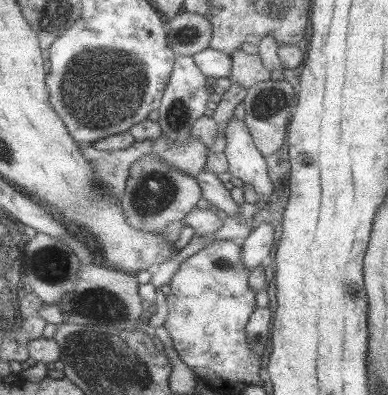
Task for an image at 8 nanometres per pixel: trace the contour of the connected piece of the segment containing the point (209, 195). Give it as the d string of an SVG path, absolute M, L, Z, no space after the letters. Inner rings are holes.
M202 169L202 172L199 172L195 179L200 186L201 199L206 200L208 204L218 210L224 211L227 218L232 219L234 215L239 213L238 204L231 199L229 191L224 189L223 183L217 178L216 174Z

